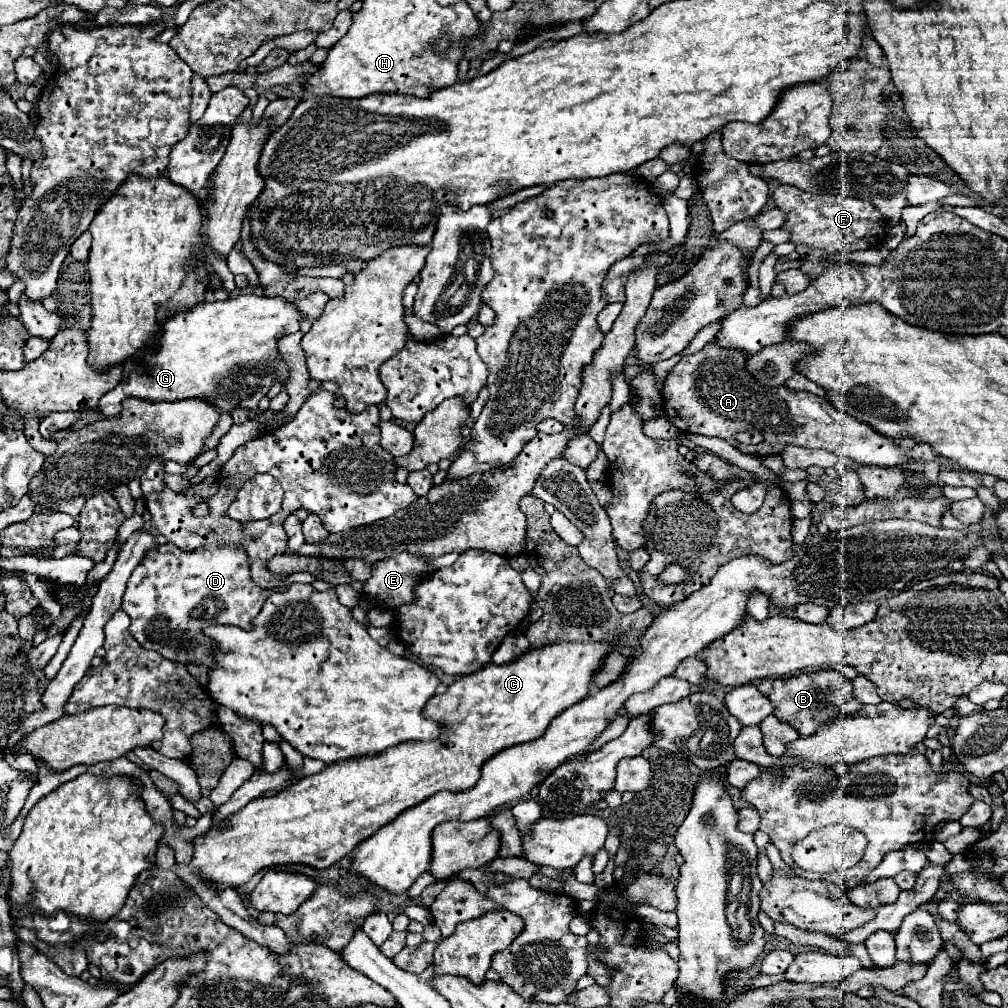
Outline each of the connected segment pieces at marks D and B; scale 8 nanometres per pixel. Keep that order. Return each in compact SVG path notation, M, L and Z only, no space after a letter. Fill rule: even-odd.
M171 542L147 550L127 582L121 604L131 618L129 632L133 638L143 648L157 650L167 660L213 668L215 642L209 636L203 636L203 628L213 624L231 624L249 630L253 628L253 618L271 594L251 580L249 558L243 550L245 548L235 542L211 544L193 552L181 550ZM167 618L177 646L169 646Z
M815 670L791 678L765 678L757 684L759 692L769 696L775 704L775 716L791 724L801 736L815 734L823 724L845 714L855 714L863 708L853 696L853 682L845 680L837 670Z

